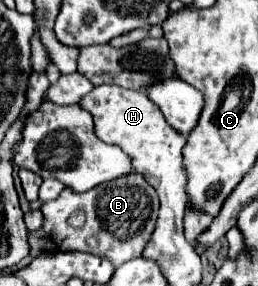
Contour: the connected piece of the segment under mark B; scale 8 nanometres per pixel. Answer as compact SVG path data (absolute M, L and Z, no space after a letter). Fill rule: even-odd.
M127 173L113 181L101 183L87 193L75 193L73 189L65 187L57 199L41 207L45 225L39 231L29 233L31 257L37 257L39 249L45 247L45 239L51 239L57 243L59 251L93 253L119 267L125 261L141 257L143 247L153 235L157 209L157 191L139 173Z

